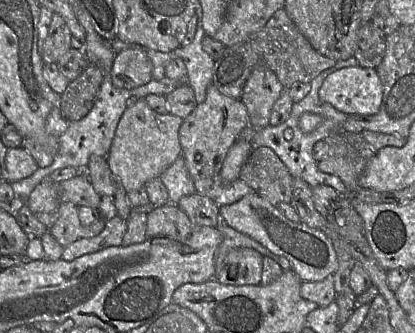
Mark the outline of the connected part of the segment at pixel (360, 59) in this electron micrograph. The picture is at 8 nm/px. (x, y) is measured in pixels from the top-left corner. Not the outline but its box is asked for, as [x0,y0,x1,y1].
[354,21,385,69]

